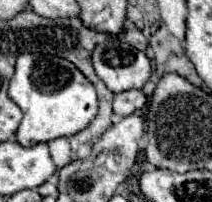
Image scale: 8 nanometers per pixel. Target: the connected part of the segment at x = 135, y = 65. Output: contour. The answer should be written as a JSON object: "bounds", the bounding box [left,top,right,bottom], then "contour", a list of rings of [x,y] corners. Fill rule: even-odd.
{"bounds":[93,37,151,93],"contour":[[[119,37],[107,39],[95,47],[93,67],[97,77],[113,93],[143,89],[143,85],[151,79],[151,65],[147,55],[133,49]]]}

